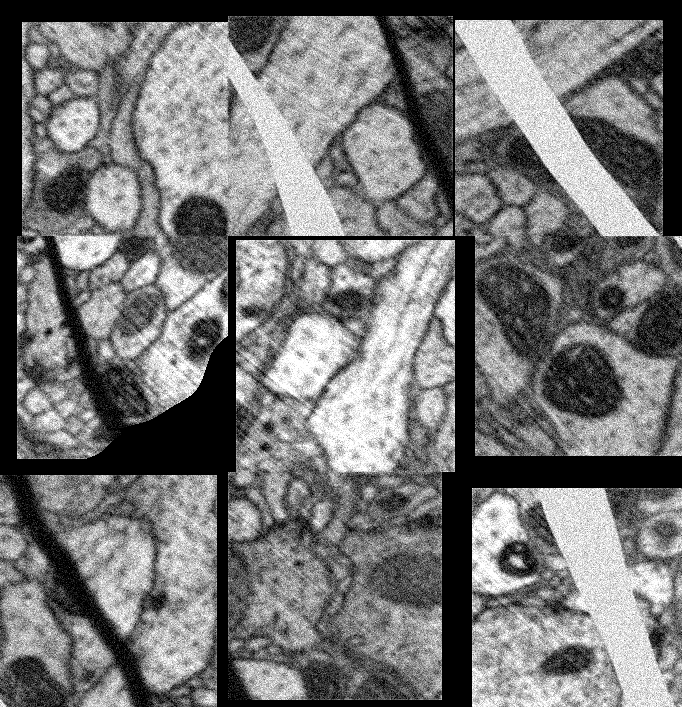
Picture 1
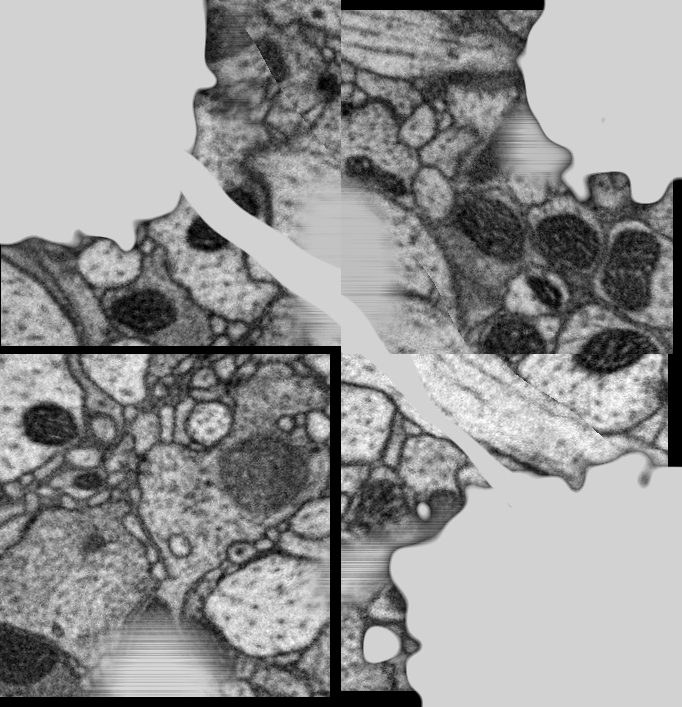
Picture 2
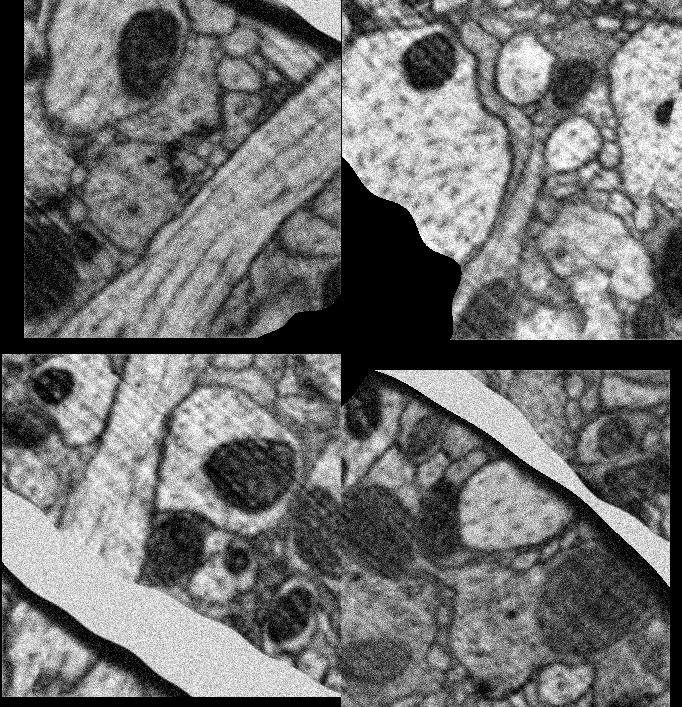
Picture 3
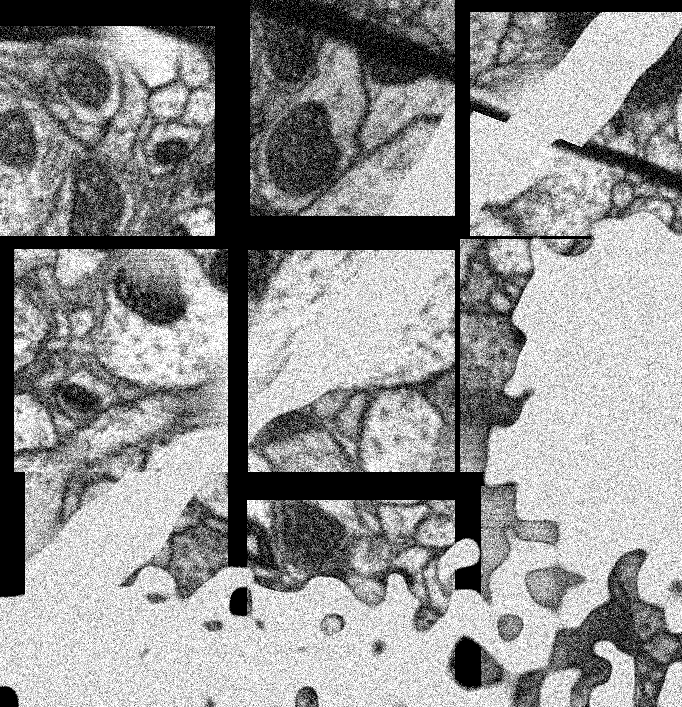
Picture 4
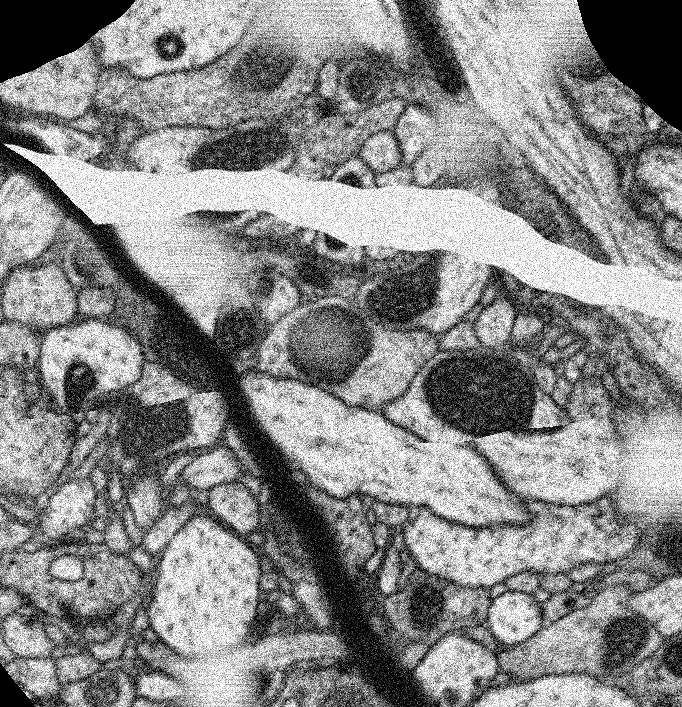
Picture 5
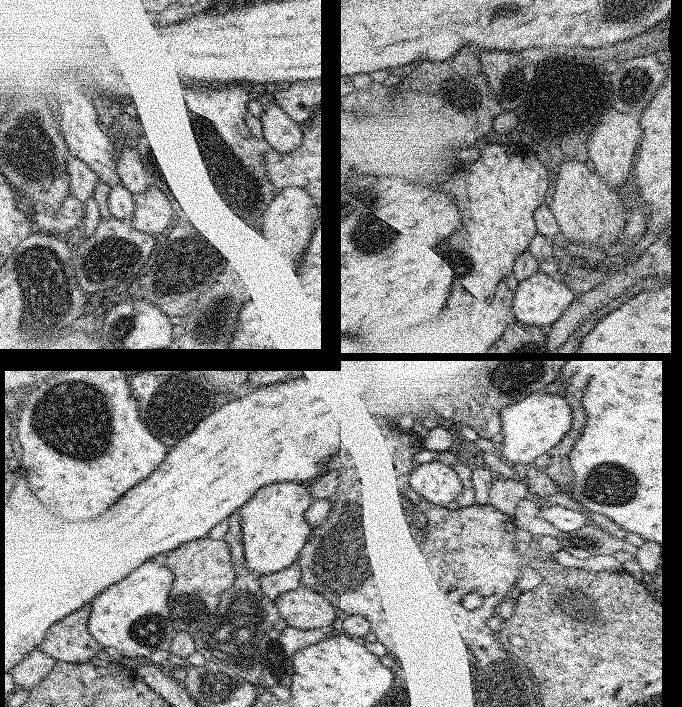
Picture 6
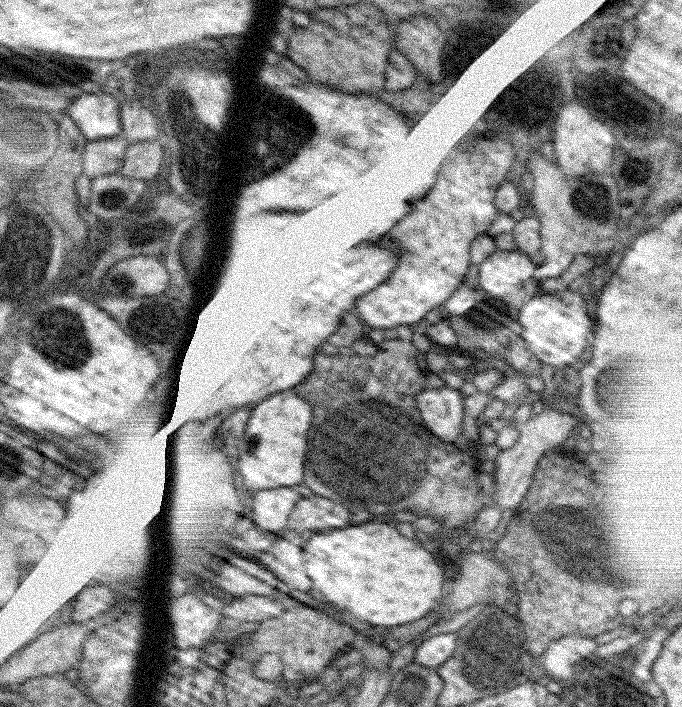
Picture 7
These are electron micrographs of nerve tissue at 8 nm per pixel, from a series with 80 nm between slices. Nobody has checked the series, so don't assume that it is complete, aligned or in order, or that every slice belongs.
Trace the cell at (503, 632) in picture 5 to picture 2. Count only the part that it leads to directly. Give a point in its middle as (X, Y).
(107, 263)

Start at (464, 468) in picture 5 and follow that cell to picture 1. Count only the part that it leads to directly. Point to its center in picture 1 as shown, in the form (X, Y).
(334, 61)

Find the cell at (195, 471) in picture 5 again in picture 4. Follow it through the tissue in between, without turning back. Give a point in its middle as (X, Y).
(398, 523)

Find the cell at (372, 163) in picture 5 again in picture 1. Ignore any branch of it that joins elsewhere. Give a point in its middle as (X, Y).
(508, 226)

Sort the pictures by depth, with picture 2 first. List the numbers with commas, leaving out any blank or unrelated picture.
2, 6, 3, 1, 4, 7, 5

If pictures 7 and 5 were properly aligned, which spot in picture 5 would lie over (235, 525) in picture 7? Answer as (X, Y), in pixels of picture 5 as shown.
(188, 452)

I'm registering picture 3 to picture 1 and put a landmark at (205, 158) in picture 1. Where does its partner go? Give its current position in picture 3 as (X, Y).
(428, 135)

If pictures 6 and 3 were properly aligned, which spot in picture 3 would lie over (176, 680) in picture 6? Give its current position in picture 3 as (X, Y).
(654, 411)

